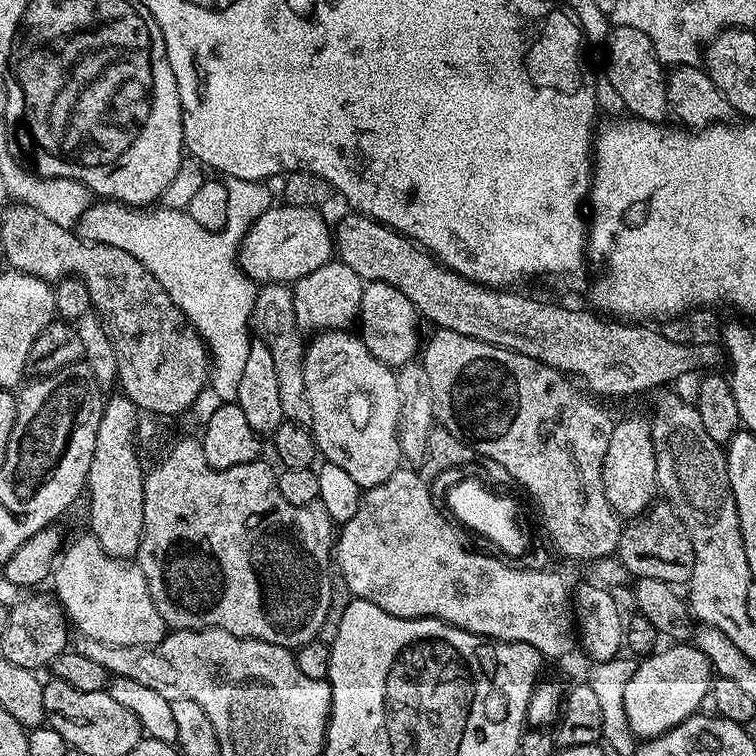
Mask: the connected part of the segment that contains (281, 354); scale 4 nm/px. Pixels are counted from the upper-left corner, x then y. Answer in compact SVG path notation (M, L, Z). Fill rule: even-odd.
M260 284L257 287L250 328L255 339L261 340L270 350L274 371L278 377L278 395L284 419L293 420L295 424L311 425L310 398L306 398L306 374L304 373L306 340L294 318L294 298L289 285Z

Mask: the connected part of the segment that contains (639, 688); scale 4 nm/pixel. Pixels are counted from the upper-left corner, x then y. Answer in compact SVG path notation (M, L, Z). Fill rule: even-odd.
M676 642L671 645L673 648L661 647L651 654L643 657L637 663L630 682L626 682L626 718L628 719L628 731L633 737L641 736L641 741L653 740L663 732L669 732L674 726L678 726L686 718L697 715L701 711L700 703L709 699L714 673L712 664L702 654L702 650L692 642Z

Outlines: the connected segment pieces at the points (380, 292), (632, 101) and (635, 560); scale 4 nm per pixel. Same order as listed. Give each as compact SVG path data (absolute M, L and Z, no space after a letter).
M377 280L365 283L358 317L358 335L363 340L366 350L370 350L370 354L374 354L378 362L393 370L399 370L415 357L412 356L415 352L417 355L422 336L420 340L416 320L418 321L416 307L412 305L410 298L406 298L406 294L402 294L402 290Z
M615 25L611 29L613 32L609 34L608 41L604 44L604 68L608 71L608 84L616 91L616 96L629 108L631 115L638 120L650 120L660 122L669 115L670 109L668 99L666 98L666 79L665 65L657 58L654 46L650 42L650 38L646 38L646 34L642 34L642 30L634 30L634 26Z
M656 502L648 511L629 519L621 527L618 558L633 577L658 578L658 582L666 582L673 586L687 585L692 579L694 570L694 542L690 542L690 534L686 530L686 526L682 526L678 514L674 514L672 507L667 502Z

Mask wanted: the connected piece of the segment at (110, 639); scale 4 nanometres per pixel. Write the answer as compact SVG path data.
M84 534L71 544L72 541L61 551L51 569L50 584L56 587L55 599L59 600L75 631L77 628L88 640L97 640L100 644L114 646L146 648L150 644L162 642L166 634L166 625L162 614L158 614L158 606L154 606L154 598L150 598L150 590L146 586L146 578L142 574L140 565L132 560L119 560L106 554L91 534Z

